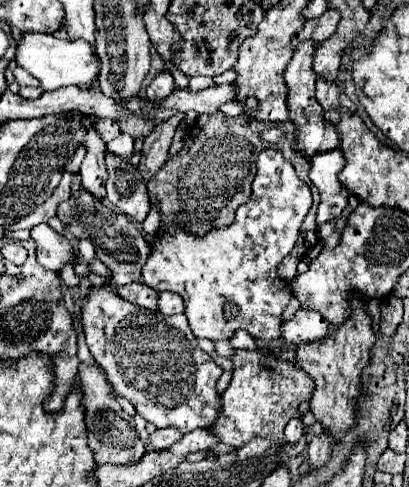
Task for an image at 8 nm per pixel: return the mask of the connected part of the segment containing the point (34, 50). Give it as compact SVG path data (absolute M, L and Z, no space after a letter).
M48 33L22 35L16 49L16 63L34 75L44 89L58 89L66 85L96 85L96 77L100 75L100 59L94 55L88 41L64 41Z

